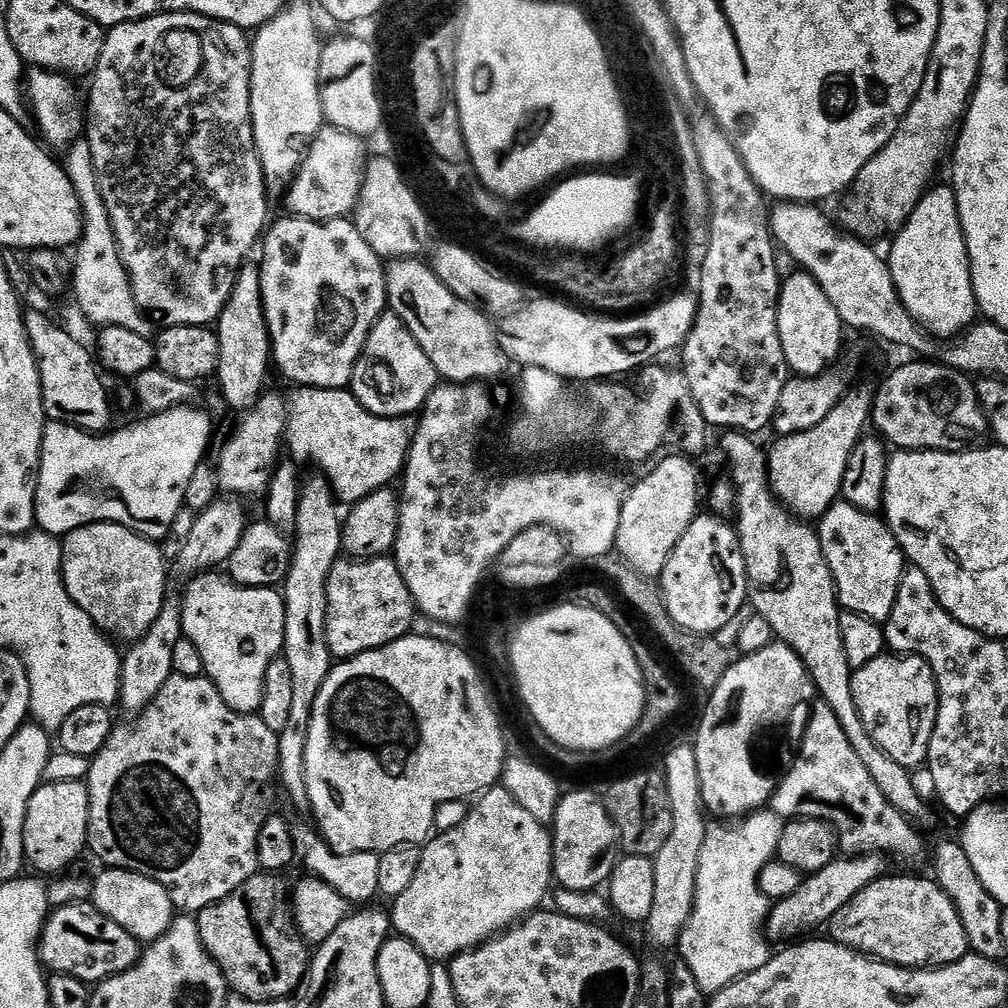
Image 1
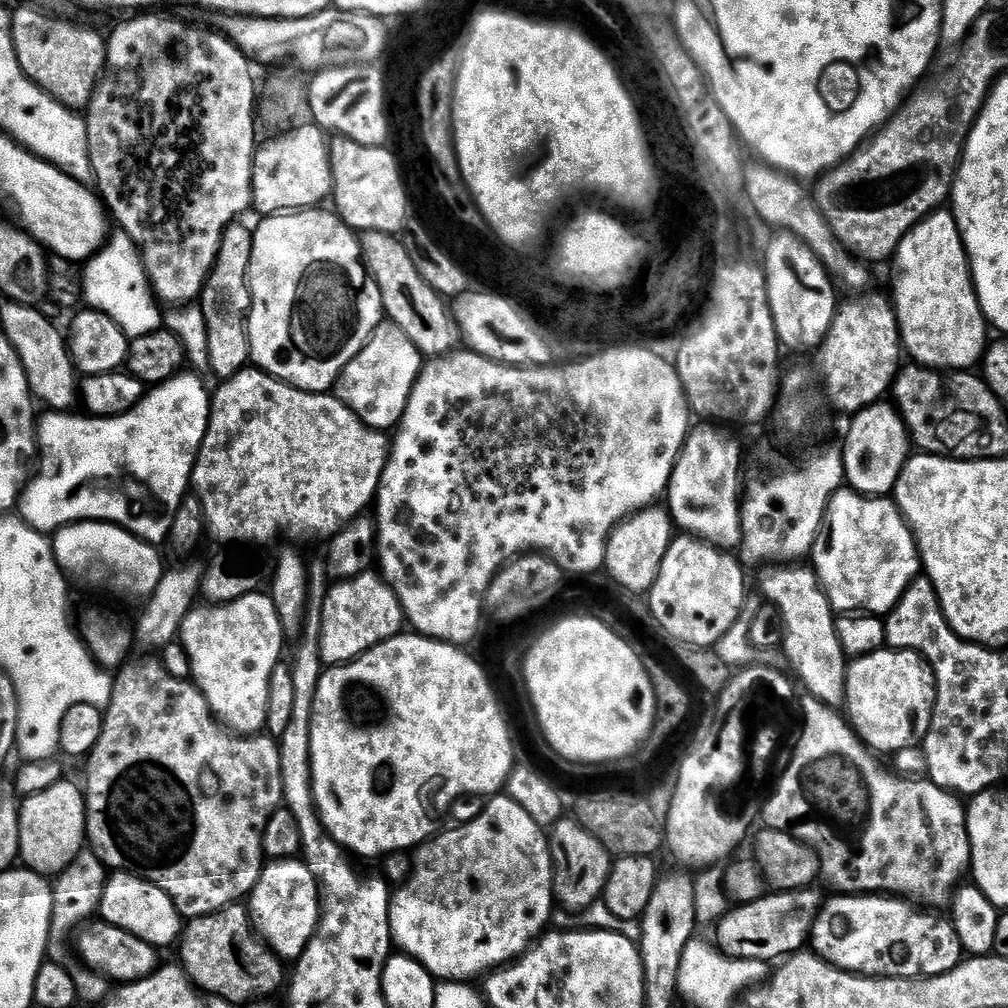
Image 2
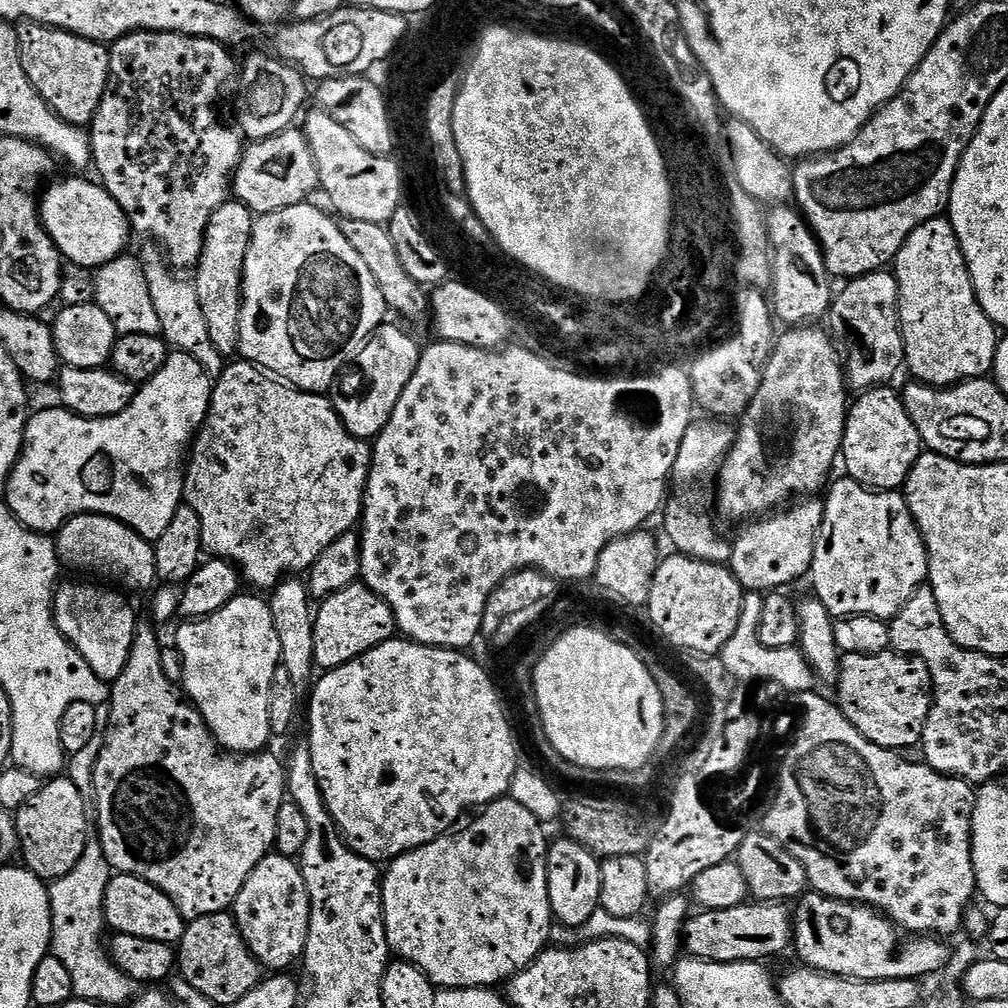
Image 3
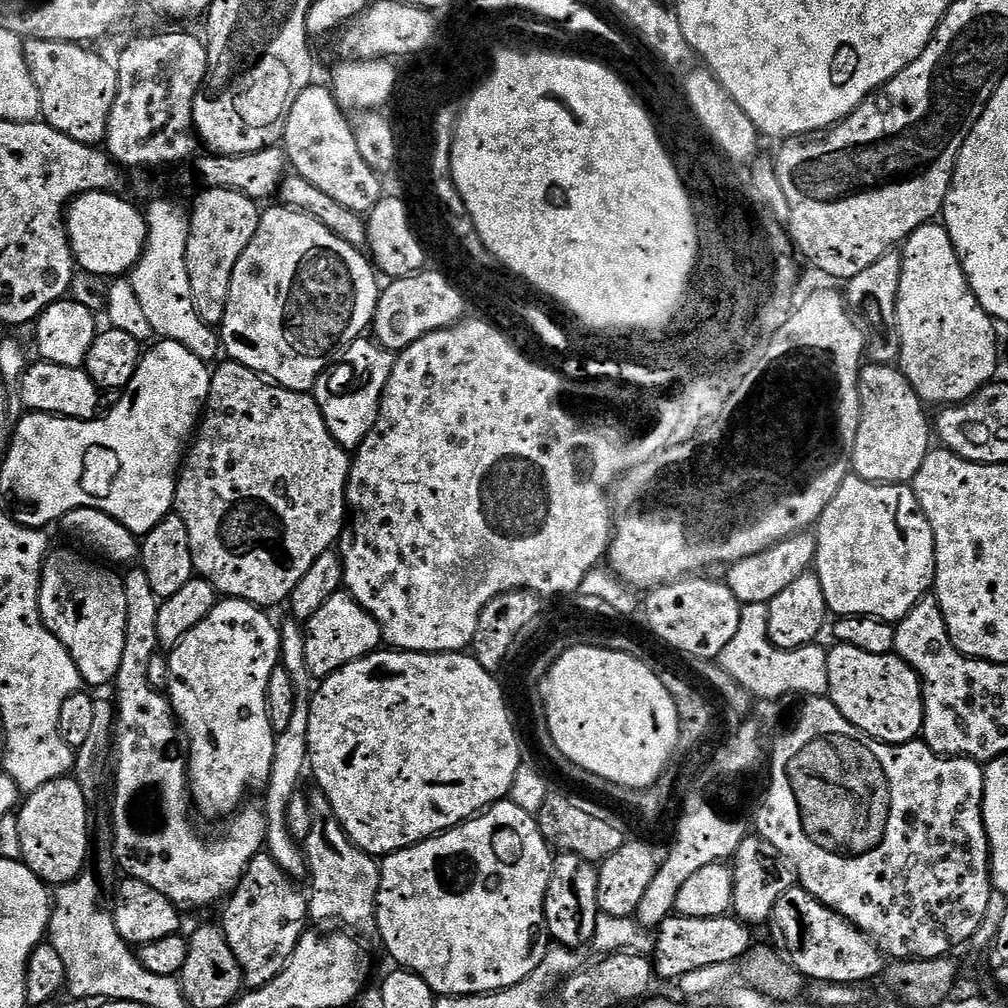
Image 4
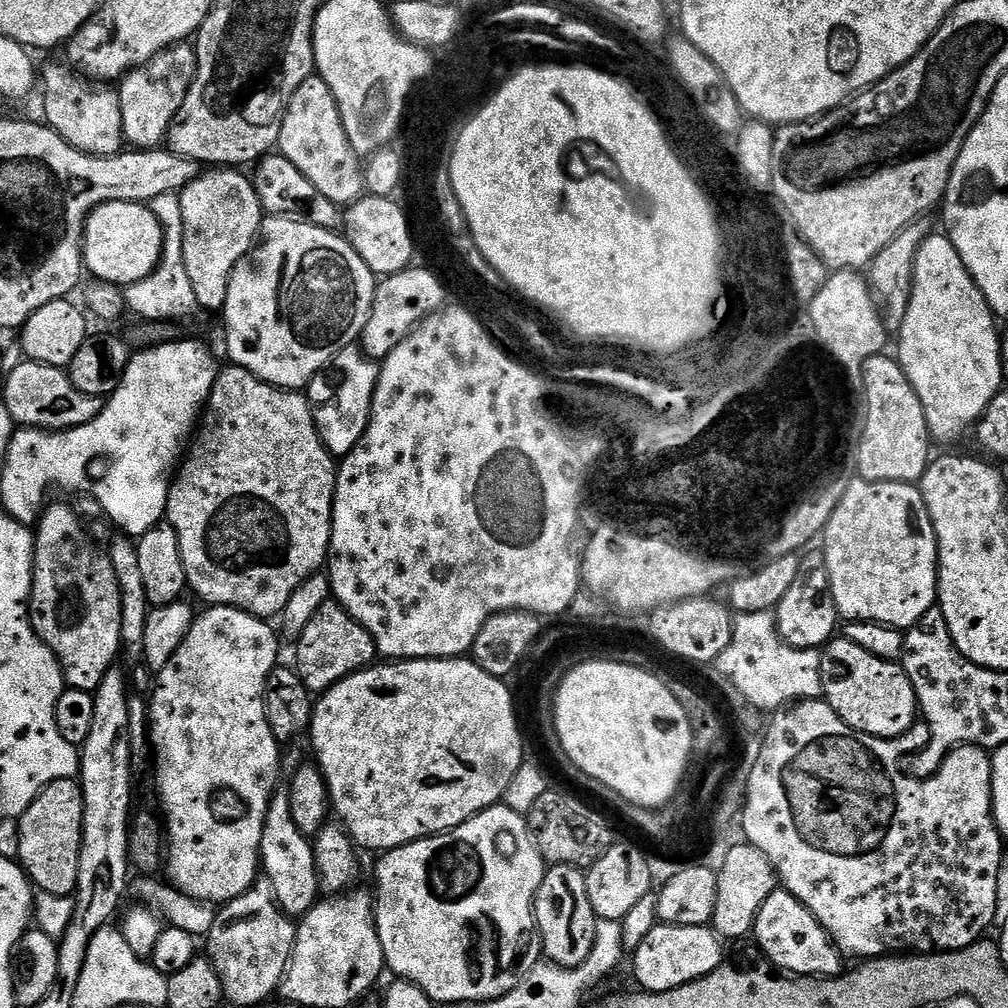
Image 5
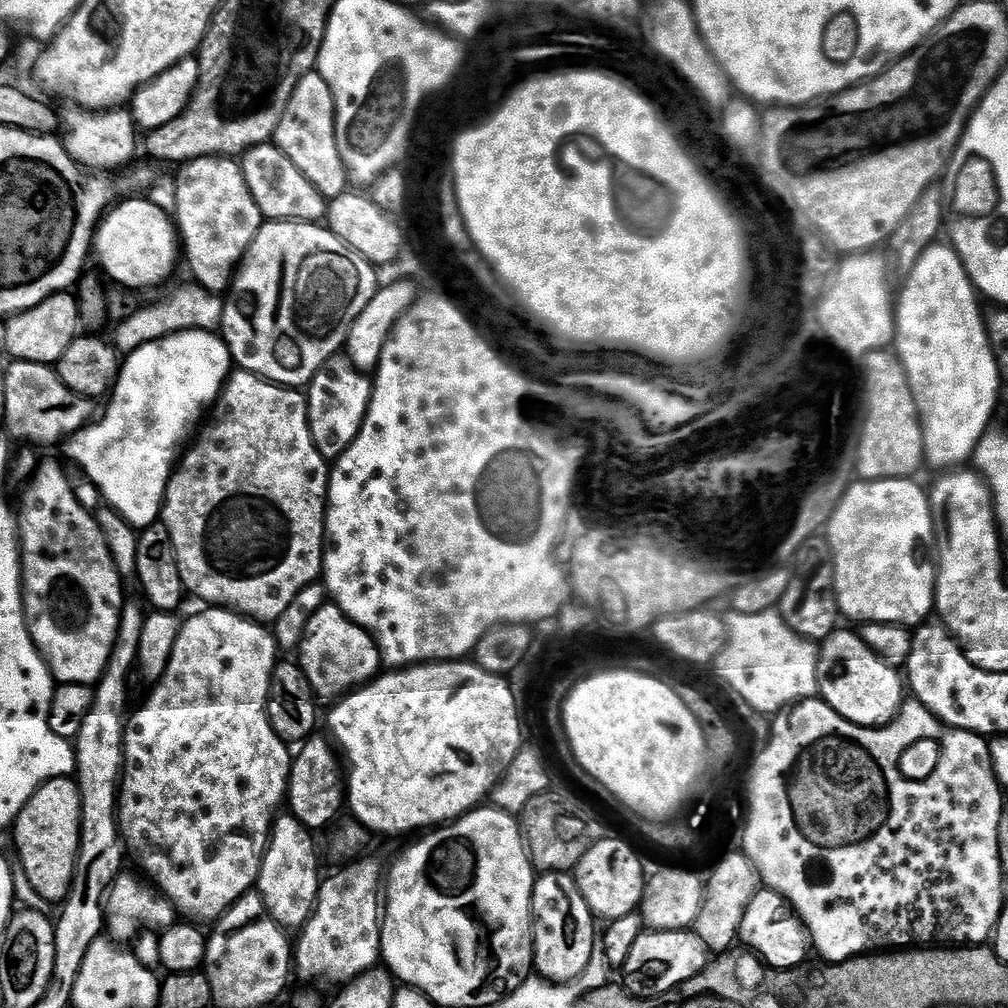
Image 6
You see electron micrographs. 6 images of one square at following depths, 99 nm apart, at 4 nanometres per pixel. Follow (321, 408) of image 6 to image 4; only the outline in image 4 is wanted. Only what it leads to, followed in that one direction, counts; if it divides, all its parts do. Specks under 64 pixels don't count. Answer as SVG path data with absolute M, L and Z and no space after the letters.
M361 338L355 340L348 351L343 353L342 360L345 360L360 375L360 385L353 392L344 392L341 396L323 397L322 407L326 426L332 437L340 443L341 448L355 450L360 447L366 434L374 430L378 422L380 404L383 402L384 391L390 382L394 356L375 339Z

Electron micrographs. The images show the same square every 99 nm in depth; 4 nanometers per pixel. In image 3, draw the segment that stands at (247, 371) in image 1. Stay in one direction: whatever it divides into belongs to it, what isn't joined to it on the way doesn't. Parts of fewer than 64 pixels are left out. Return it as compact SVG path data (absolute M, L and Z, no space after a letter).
M230 198L214 214L204 235L200 261L194 265L194 285L210 339L224 358L237 355L240 343L240 307L244 301L244 263L250 246L254 213L244 203Z

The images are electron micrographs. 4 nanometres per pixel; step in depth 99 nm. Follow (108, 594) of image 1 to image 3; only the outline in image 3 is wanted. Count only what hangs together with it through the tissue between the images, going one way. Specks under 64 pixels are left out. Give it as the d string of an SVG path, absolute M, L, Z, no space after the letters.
M92 513L73 516L57 531L56 545L63 561L110 578L122 578L132 588L142 590L157 581L154 546L132 528L108 516Z

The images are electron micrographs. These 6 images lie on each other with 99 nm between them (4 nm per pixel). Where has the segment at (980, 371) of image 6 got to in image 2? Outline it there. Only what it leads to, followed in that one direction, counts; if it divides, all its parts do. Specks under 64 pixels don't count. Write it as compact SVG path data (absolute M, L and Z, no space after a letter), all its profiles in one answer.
M948 210L931 212L909 230L906 238L896 248L896 289L894 301L896 320L900 323L900 343L903 351L913 356L917 365L937 370L972 370L981 363L990 343L990 325L976 297L972 283L972 267L968 264L968 251L960 237L956 218Z

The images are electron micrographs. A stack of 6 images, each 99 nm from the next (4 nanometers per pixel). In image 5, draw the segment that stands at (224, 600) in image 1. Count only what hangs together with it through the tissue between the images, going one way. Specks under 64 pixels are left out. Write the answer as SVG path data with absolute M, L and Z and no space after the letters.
M209 607L208 612L202 611L195 617L185 640L181 642L173 657L167 662L164 669L158 673L154 684L154 691L150 696L150 744L156 747L156 792L160 795L160 804L164 807L164 816L168 819L168 832L166 828L166 868L168 864L167 879L173 888L195 900L207 904L223 906L228 901L247 892L253 884L257 883L258 873L262 868L260 858L260 843L264 833L264 823L268 807L273 794L278 791L276 779L280 776L281 745L274 738L270 730L270 722L266 718L264 709L264 691L268 675L277 667L276 636L267 619L252 616L237 608Z

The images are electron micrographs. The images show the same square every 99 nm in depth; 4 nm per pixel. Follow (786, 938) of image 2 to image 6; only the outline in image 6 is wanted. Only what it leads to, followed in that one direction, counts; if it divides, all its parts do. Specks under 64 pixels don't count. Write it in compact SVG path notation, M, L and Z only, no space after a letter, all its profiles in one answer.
M641 931L640 937L634 942L630 950L630 958L626 958L622 969L624 981L622 987L629 997L639 1000L653 1000L655 996L664 996L681 987L690 978L703 972L710 963L708 947L702 938L696 936L695 931L683 932L654 932Z

